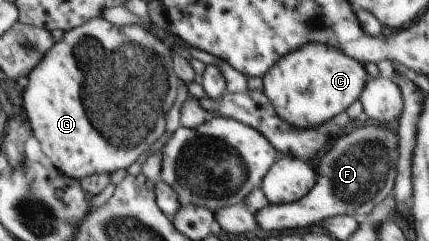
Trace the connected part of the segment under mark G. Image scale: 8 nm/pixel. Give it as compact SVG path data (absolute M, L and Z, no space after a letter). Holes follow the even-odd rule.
M102 17L93 20L102 21L102 36L111 34L115 41L120 37L120 47L116 51L102 49L101 39L84 35L84 24L68 30L62 41L54 42L42 61L29 73L28 86L23 94L26 117L42 151L60 172L77 180L94 174L111 175L118 169L128 169L140 155L148 155L150 147L166 131L166 114L182 82L175 74L172 49L166 40L162 41L142 24L117 27ZM120 83L124 89L128 87L128 97L132 95L134 101L120 101Z

